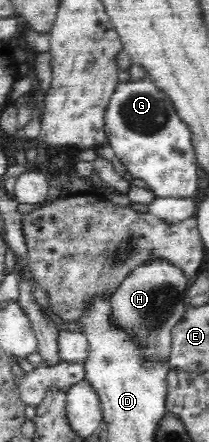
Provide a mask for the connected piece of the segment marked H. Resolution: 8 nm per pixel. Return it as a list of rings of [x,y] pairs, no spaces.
[[[152,260],[131,270],[110,297],[110,305],[114,305],[118,322],[122,322],[122,326],[130,326],[134,334],[142,334],[142,338],[145,338],[145,346],[142,346],[145,362],[169,364],[172,329],[182,320],[188,307],[185,298],[186,280],[180,267],[165,260]]]

